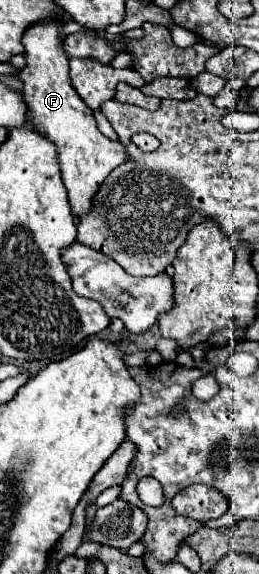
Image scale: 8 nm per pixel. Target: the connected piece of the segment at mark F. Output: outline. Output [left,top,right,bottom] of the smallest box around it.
[19,22,125,216]

